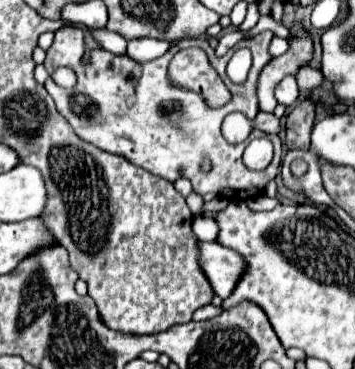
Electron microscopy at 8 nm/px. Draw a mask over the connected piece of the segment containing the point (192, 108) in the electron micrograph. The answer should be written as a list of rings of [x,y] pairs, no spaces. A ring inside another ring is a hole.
[[[61,28],[55,32],[55,40],[51,48],[47,50],[45,68],[47,72],[53,72],[59,66],[67,66],[77,74],[77,86],[73,90],[59,88],[51,78],[45,82],[47,92],[57,104],[57,110],[61,116],[67,118],[67,122],[73,126],[79,138],[85,142],[127,158],[131,164],[145,168],[147,172],[161,176],[165,180],[175,182],[177,178],[187,178],[193,184],[193,190],[201,196],[207,192],[213,192],[217,196],[223,196],[227,200],[247,200],[253,196],[259,196],[265,190],[265,184],[273,180],[279,172],[282,161],[282,141],[278,135],[269,138],[269,134],[261,130],[253,130],[251,138],[243,144],[231,146],[221,136],[221,122],[229,112],[243,112],[247,118],[255,118],[259,112],[259,100],[257,100],[257,80],[263,70],[263,66],[271,60],[269,56],[269,42],[273,39],[273,32],[265,30],[257,34],[255,38],[241,40],[235,44],[235,50],[239,48],[251,48],[253,52],[253,66],[249,72],[249,78],[243,84],[233,84],[227,78],[227,62],[233,56],[235,50],[229,50],[225,56],[215,56],[213,48],[207,44],[205,38],[195,40],[181,40],[173,44],[167,54],[163,54],[157,60],[151,62],[137,62],[129,54],[115,56],[103,48],[91,50],[91,62],[87,66],[81,64],[81,50],[85,50],[85,36],[81,28]],[[189,46],[199,46],[207,52],[209,62],[213,68],[221,74],[221,78],[227,82],[231,90],[231,102],[227,102],[223,108],[209,108],[205,106],[205,98],[199,94],[193,94],[193,90],[181,90],[179,86],[173,86],[169,82],[167,66],[171,58],[181,50]],[[253,138],[269,138],[275,146],[275,156],[271,164],[261,170],[253,172],[243,166],[241,154],[245,146]],[[203,160],[211,162],[211,170],[203,170]]]

